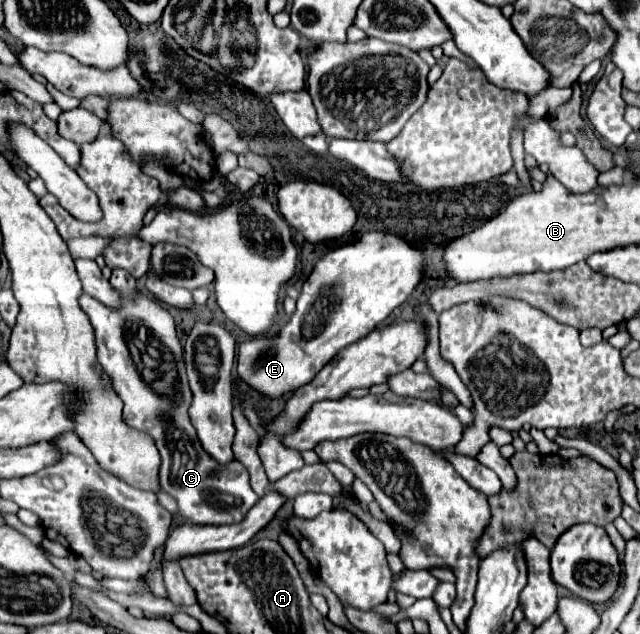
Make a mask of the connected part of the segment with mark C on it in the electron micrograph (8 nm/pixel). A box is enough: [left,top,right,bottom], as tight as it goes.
[81,292,259,524]

